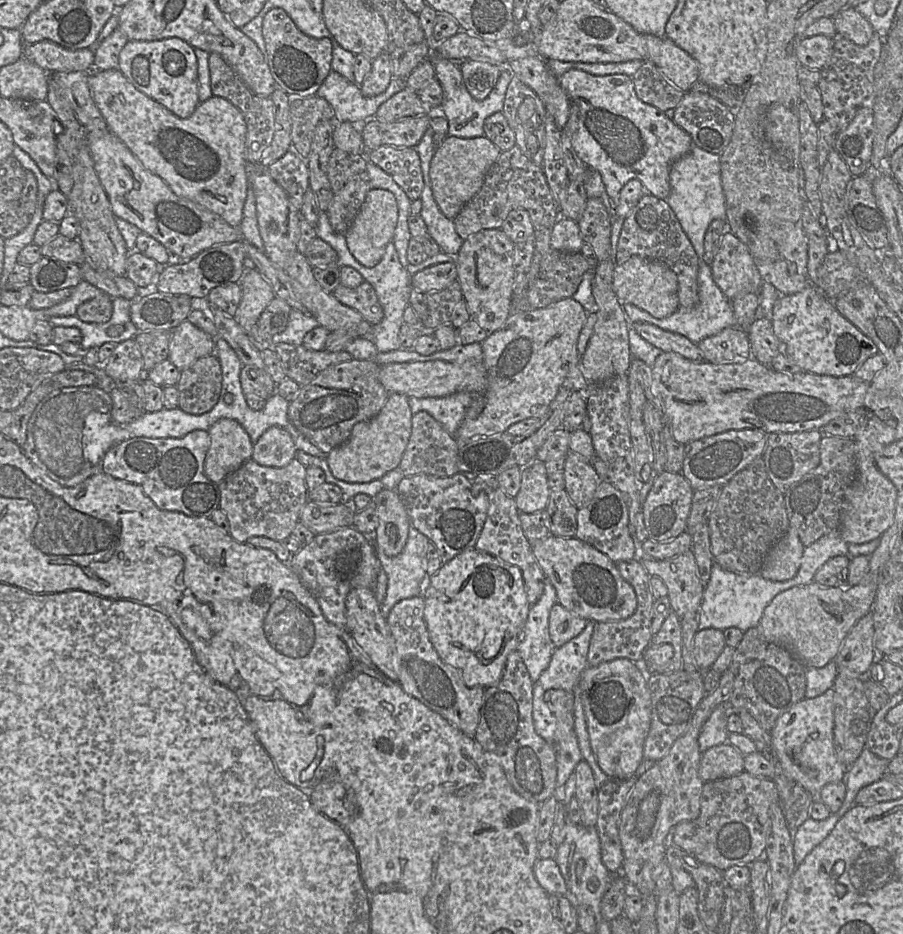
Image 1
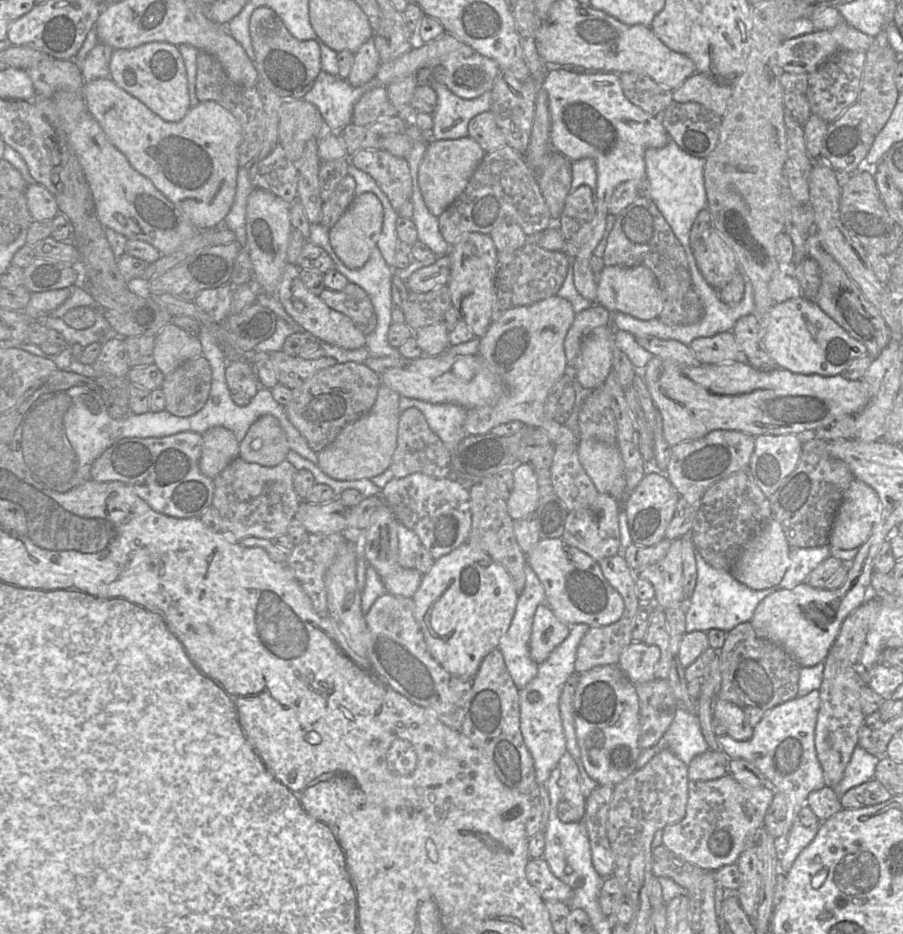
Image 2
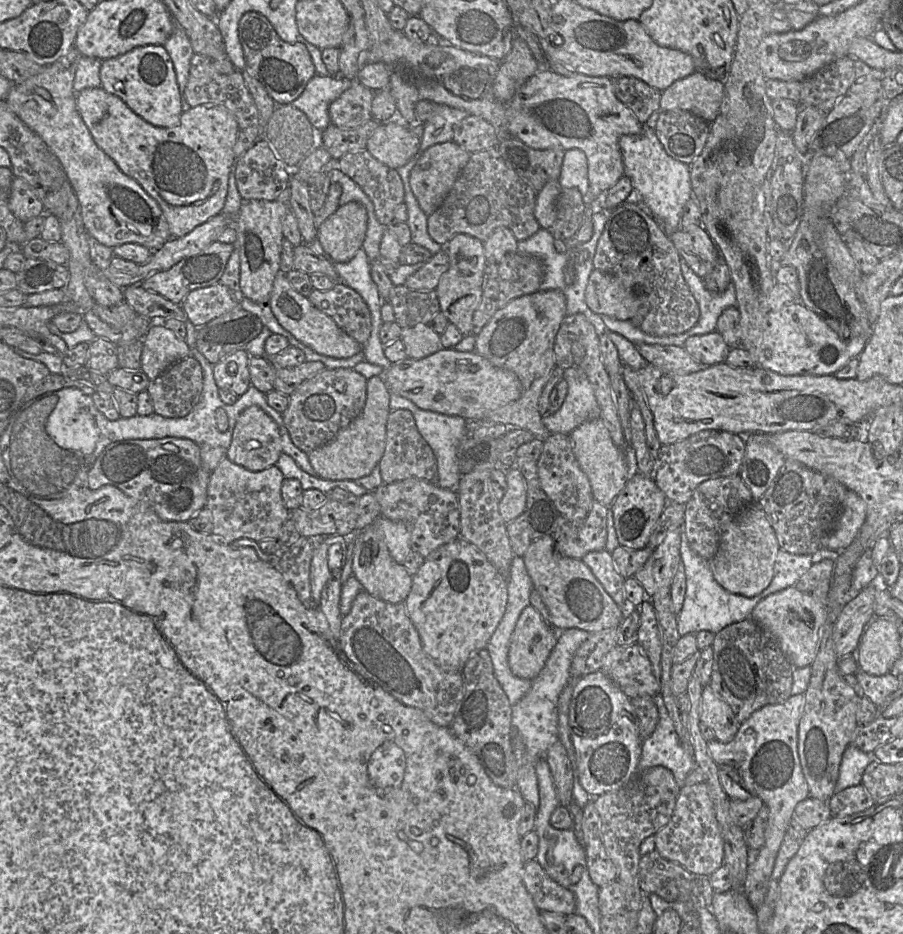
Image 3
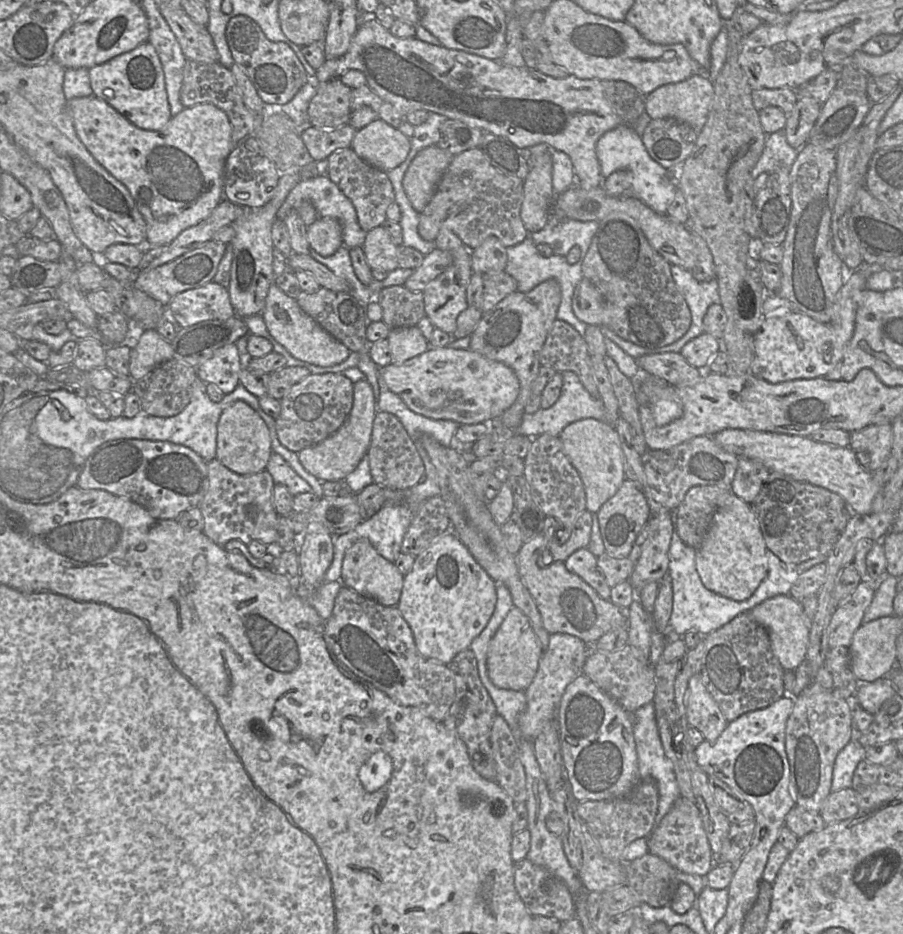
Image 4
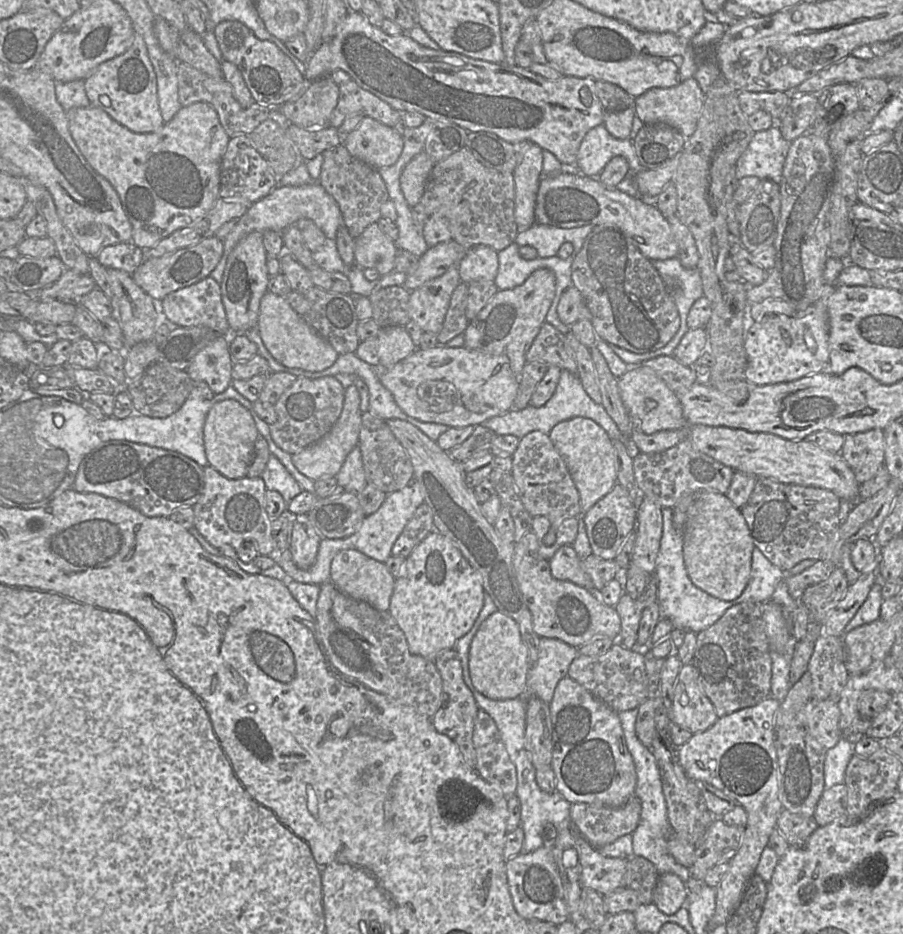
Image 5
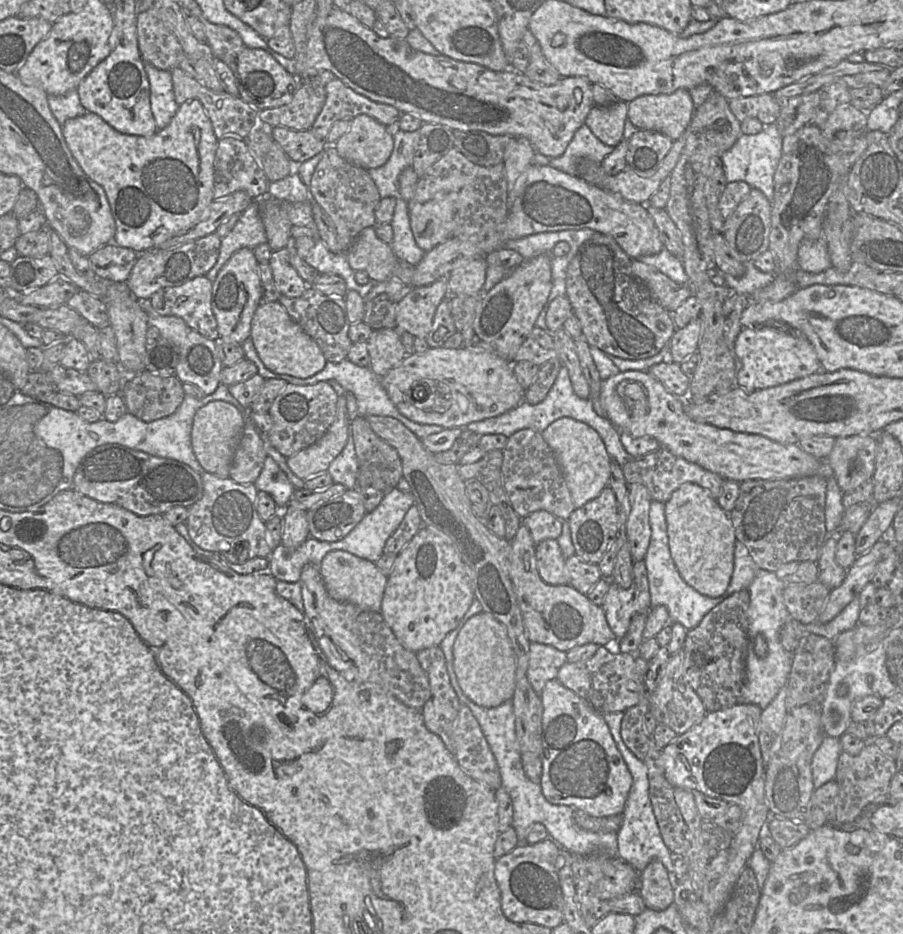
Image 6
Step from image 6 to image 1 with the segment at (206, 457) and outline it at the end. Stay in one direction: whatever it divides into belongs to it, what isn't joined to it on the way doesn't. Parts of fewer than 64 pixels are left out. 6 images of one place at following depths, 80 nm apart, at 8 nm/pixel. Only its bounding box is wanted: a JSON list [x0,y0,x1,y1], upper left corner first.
[251,428,298,467]

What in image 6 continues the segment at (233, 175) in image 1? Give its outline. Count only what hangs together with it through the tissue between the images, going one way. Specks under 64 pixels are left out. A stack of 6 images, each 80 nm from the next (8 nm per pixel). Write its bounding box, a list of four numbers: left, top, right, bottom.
[62,99,219,253]

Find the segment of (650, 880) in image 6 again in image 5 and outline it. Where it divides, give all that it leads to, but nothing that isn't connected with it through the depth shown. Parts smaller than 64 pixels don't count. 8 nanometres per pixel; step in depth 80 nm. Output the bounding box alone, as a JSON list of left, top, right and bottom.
[652,873,688,914]

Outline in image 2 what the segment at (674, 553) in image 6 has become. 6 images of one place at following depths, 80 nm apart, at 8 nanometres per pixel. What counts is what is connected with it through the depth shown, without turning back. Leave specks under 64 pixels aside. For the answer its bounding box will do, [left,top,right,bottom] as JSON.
[730,518,790,590]

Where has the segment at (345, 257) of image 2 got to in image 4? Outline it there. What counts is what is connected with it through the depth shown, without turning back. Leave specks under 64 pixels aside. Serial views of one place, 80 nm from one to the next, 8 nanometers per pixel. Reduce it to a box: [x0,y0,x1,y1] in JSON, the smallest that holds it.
[307,217,345,256]

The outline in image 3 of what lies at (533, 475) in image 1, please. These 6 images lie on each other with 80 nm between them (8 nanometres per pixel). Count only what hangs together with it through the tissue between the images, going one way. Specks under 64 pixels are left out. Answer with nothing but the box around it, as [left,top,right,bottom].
[499,467,527,524]

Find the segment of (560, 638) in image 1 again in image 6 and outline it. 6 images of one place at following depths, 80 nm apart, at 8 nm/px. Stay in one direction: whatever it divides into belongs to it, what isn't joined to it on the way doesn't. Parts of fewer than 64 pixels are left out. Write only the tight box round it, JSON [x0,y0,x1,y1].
[453,613,516,708]

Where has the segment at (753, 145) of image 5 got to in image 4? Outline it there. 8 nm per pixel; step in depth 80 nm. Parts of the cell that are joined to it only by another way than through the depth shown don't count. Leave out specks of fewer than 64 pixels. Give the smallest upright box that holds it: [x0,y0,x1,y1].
[751,131,797,180]

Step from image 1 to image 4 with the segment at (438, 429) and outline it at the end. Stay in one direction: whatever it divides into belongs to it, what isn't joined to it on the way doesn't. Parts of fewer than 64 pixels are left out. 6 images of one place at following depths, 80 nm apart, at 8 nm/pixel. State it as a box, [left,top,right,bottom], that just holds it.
[366,412,426,490]

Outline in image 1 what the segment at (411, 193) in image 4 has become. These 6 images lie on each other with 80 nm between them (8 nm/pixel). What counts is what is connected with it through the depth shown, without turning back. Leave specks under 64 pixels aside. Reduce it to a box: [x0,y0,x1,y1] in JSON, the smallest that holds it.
[429,136,501,220]

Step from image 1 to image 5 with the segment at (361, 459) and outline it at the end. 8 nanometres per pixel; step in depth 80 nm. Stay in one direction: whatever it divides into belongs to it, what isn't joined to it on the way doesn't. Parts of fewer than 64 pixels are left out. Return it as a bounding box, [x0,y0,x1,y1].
[292,385,363,481]

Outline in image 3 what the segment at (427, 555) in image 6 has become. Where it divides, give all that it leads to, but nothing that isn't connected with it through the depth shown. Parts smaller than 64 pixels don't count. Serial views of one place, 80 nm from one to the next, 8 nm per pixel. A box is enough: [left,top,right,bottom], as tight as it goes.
[404,539,507,672]

